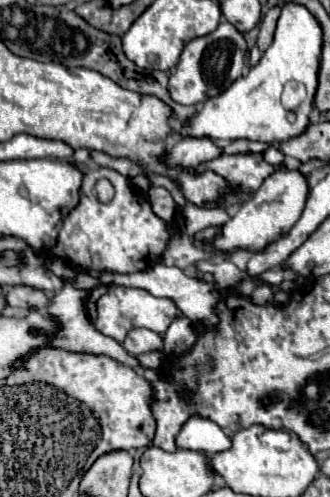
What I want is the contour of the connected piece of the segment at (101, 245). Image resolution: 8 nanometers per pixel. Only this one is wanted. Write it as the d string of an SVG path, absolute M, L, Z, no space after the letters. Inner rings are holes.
M70 163L82 173L80 201L66 215L56 245L44 255L60 257L74 269L88 273L136 273L150 265L156 265L170 241L170 227L152 213L148 199L130 191L130 179L114 169L92 169L84 163ZM102 177L106 177L116 191L114 199L106 205L100 203L94 193L94 185Z

